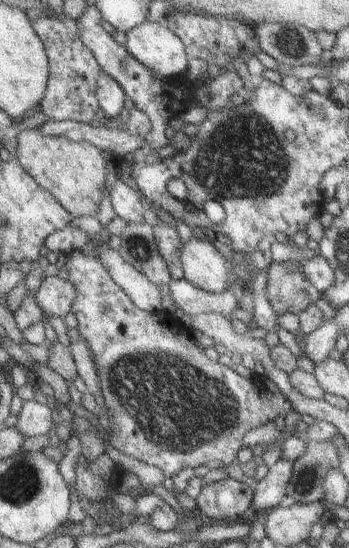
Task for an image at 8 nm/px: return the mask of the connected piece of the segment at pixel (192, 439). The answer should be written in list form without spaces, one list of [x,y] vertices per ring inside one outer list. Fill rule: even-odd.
[[[94,243],[94,249],[91,254],[84,253],[83,249],[74,250],[70,254],[65,254],[66,263],[64,268],[68,270],[67,279],[70,280],[76,287],[79,293],[75,303],[73,305],[72,312],[74,313],[78,321],[78,329],[80,333],[80,339],[83,339],[88,343],[90,349],[93,351],[93,357],[97,363],[96,374],[99,381],[99,388],[103,395],[103,402],[107,409],[107,417],[109,418],[109,431],[108,443],[121,453],[128,457],[133,457],[138,461],[142,461],[146,464],[154,465],[164,471],[165,477],[174,477],[179,475],[180,471],[188,469],[196,469],[200,465],[205,465],[208,469],[218,469],[218,467],[226,467],[230,465],[238,451],[244,448],[242,445],[242,439],[244,435],[254,429],[254,427],[262,427],[266,425],[268,421],[279,420],[280,417],[285,417],[286,413],[292,413],[294,411],[294,404],[287,399],[287,397],[278,389],[277,392],[270,392],[261,378],[254,377],[252,379],[246,379],[242,375],[238,375],[231,365],[227,366],[217,361],[214,361],[204,353],[202,346],[196,345],[190,338],[190,331],[186,331],[185,327],[174,317],[167,312],[149,312],[140,309],[134,300],[130,297],[129,293],[126,293],[125,289],[122,289],[121,285],[118,285],[112,279],[109,270],[102,263],[102,260],[97,255],[98,245]]]

